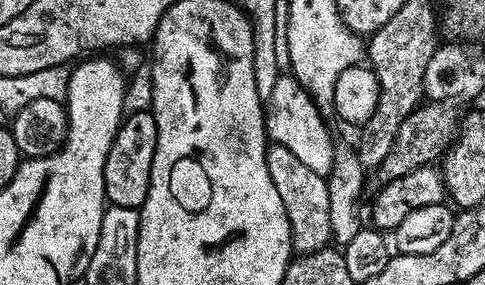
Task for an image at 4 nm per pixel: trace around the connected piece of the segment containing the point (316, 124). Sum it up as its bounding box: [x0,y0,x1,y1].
[263,75,335,175]

